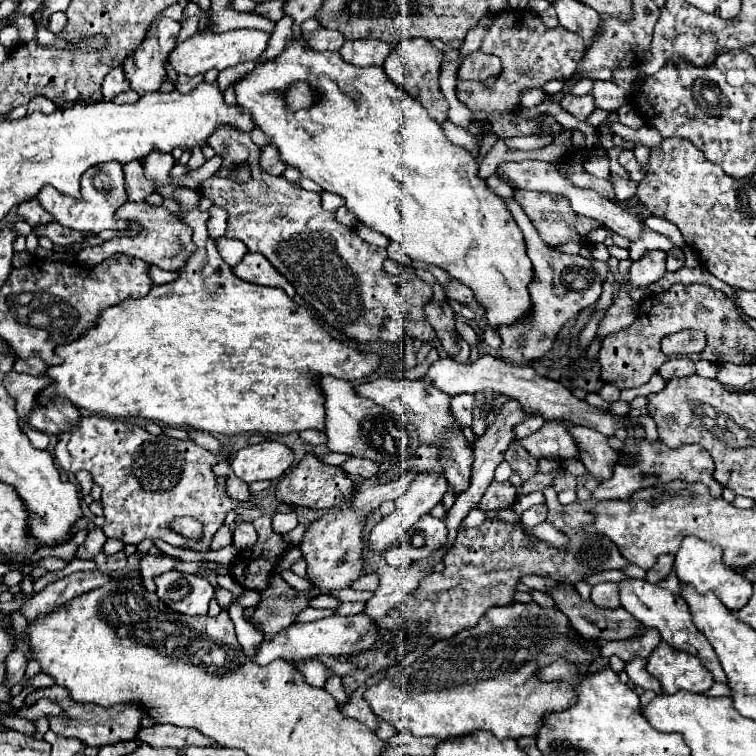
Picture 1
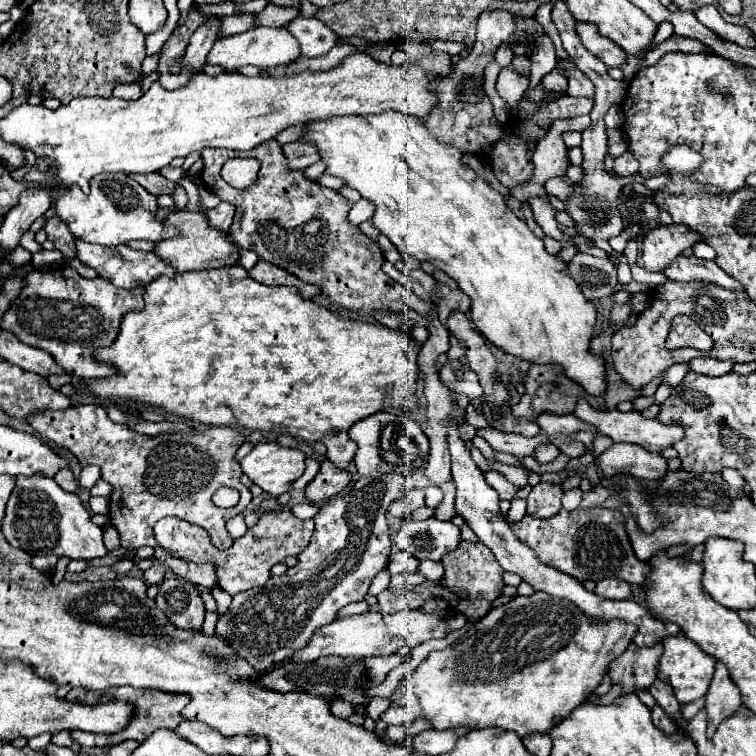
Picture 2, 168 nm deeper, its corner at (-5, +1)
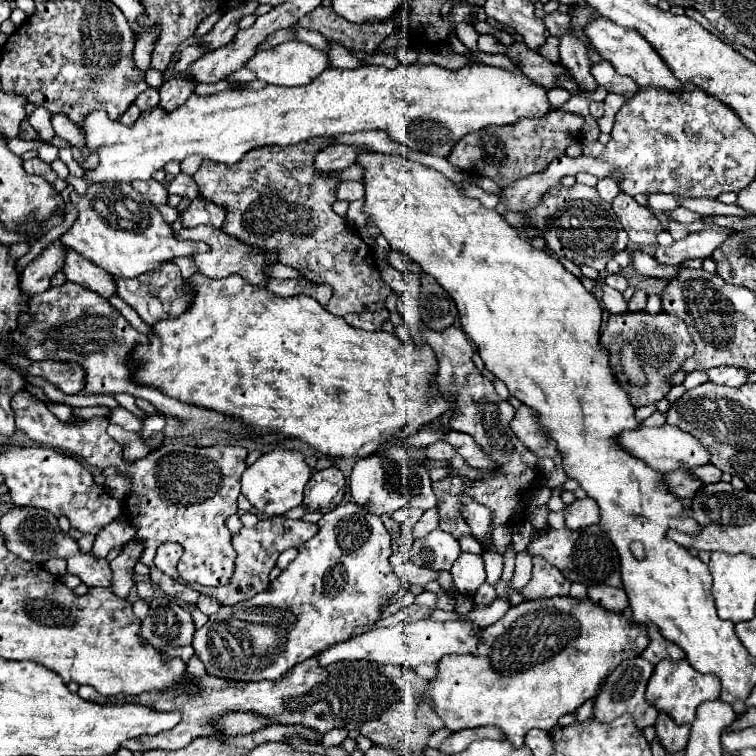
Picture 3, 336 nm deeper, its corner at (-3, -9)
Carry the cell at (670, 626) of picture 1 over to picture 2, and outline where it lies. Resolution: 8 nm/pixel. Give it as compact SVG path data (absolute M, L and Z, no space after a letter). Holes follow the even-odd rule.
M717 662L717 670L711 680L711 686L707 692L707 702L705 702L709 738L715 732L715 726L721 724L733 712L737 712L739 706L741 706L741 694L737 690L737 686L733 684L733 680L729 678L729 670L723 666L723 662Z

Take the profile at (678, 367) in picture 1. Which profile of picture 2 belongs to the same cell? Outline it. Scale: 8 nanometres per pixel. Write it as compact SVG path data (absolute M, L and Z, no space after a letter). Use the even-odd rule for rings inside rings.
M693 358L687 362L689 364L689 370L695 372L695 374L707 374L707 376L721 376L721 374L727 374L733 366L733 362L721 362L721 360L715 360L715 358Z

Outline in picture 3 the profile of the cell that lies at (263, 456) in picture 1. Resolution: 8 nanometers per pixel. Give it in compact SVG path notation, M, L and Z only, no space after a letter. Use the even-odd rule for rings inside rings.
M273 448L265 452L255 464L251 464L243 478L241 478L241 490L245 498L267 516L281 516L289 512L295 506L301 506L303 500L303 488L307 480L311 478L311 468L305 464L305 456L295 450L285 448Z

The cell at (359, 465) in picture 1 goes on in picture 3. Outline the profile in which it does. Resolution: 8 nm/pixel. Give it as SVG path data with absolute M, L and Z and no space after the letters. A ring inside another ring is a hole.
M195 274L193 278L189 278L189 282L193 282L197 288L197 296L191 304L191 308L175 320L161 320L159 324L155 324L151 342L145 346L137 346L133 350L133 364L137 366L135 382L159 388L163 394L183 400L187 404L211 408L217 412L227 412L227 416L239 416L239 420L243 420L243 424L251 424L251 428L275 428L275 432L283 432L285 436L297 438L297 440L305 442L307 446L323 452L325 456L333 456L333 458L367 458L373 452L377 452L381 444L385 444L389 440L409 438L421 426L437 420L441 414L445 414L453 406L455 394L443 396L439 392L433 392L433 388L431 388L433 386L431 374L437 372L437 356L431 350L431 346L415 346L413 342L403 344L395 334L387 334L383 330L365 332L365 330L351 328L341 316L329 314L325 308L321 308L321 304L317 300L313 300L309 296L299 294L299 296L291 296L291 298L281 298L281 296L267 292L267 288L249 284L241 276L213 280L203 274Z

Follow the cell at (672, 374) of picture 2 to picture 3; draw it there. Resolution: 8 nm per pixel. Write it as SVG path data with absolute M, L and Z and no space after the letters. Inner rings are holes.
M691 372L691 374L687 374L687 378L685 378L685 386L687 386L687 390L691 390L691 388L695 388L695 386L699 386L699 384L705 384L709 378L707 378L707 372Z

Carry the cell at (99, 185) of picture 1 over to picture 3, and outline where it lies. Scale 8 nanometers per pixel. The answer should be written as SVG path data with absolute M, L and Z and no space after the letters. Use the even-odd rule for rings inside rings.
M127 182L91 184L83 196L75 194L71 202L79 208L79 216L61 236L63 244L113 276L137 278L145 272L159 270L163 264L173 262L179 256L209 252L209 246L203 242L177 240L171 224L163 220L157 206L147 202Z

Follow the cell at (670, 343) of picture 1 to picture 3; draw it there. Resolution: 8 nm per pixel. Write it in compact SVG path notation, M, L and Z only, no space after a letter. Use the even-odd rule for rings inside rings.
M641 310L641 312L627 312L627 314L609 316L607 328L603 330L600 340L607 348L621 350L623 344L627 342L627 336L629 336L629 342L633 342L633 346L639 346L639 356L649 358L647 384L637 386L637 388L631 384L629 398L637 408L645 406L645 404L651 404L651 402L655 404L655 402L659 402L661 398L667 396L667 392L671 388L667 380L681 370L683 362L695 352L693 350L695 344L693 344L689 332L687 332L687 326L683 324L683 320L673 316L673 314L667 314L667 312L647 314L645 310Z

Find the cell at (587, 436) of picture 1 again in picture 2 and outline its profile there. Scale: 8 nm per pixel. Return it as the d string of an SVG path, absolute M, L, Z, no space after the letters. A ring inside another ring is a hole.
M541 414L535 420L541 430L545 434L549 434L549 440L569 458L579 458L585 454L585 446L577 440L571 438L571 434L579 432L579 430L587 430L587 424L581 422L579 418L575 418L573 414L565 414L565 416L553 416L553 414Z

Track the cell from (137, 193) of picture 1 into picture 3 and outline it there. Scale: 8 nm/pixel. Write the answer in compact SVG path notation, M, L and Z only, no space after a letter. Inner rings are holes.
M151 178L151 180L145 180L145 182L133 182L133 186L143 194L143 198L153 202L155 206L167 204L167 188L161 182Z

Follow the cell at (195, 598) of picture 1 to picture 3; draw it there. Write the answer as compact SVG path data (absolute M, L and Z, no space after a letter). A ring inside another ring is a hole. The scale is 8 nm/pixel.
M167 596L155 598L149 604L149 614L141 620L141 644L153 646L163 660L181 658L185 664L193 656L191 636L195 632L191 614Z

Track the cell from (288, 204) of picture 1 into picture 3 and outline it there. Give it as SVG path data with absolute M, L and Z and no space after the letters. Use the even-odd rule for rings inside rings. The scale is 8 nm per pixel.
M315 136L311 140L299 142L295 146L267 146L255 148L239 160L239 164L215 164L213 160L203 160L199 170L195 172L195 182L199 186L199 194L207 200L225 208L227 218L221 226L223 232L243 240L253 242L259 248L273 248L279 252L279 262L293 266L301 272L303 278L319 284L333 286L331 302L327 310L335 316L345 316L349 312L365 312L365 310L381 310L385 304L385 296L391 292L387 284L383 284L379 270L375 266L375 258L369 246L357 236L357 232L349 226L349 222L337 216L331 210L331 204L337 200L339 180L333 180L329 172L315 170L315 152L331 146L329 136Z

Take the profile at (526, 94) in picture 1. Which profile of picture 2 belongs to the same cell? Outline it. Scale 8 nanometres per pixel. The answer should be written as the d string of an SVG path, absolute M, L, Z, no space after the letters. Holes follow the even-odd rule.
M539 36L535 40L535 48L531 54L531 76L529 76L529 90L539 86L539 80L549 74L555 66L555 46L549 36Z

